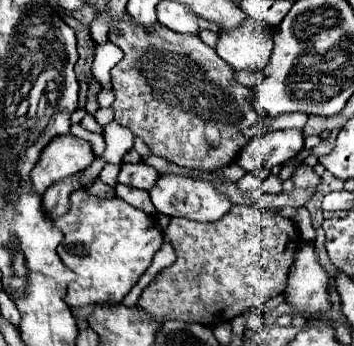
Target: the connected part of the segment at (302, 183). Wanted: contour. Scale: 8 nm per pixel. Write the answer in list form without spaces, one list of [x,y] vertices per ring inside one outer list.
[[[301,163],[295,169],[295,173],[293,173],[291,179],[293,179],[295,187],[317,187],[319,181],[321,181],[321,177],[309,165],[305,165],[305,163]]]

